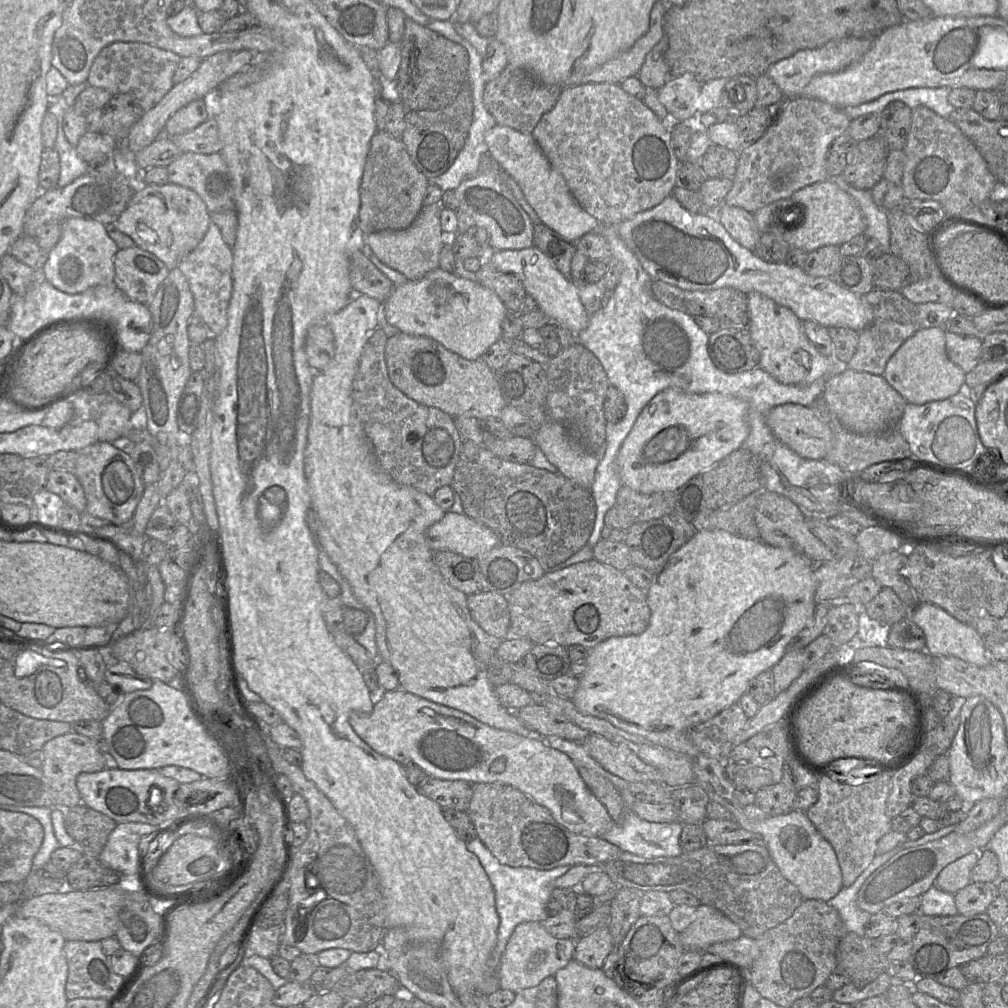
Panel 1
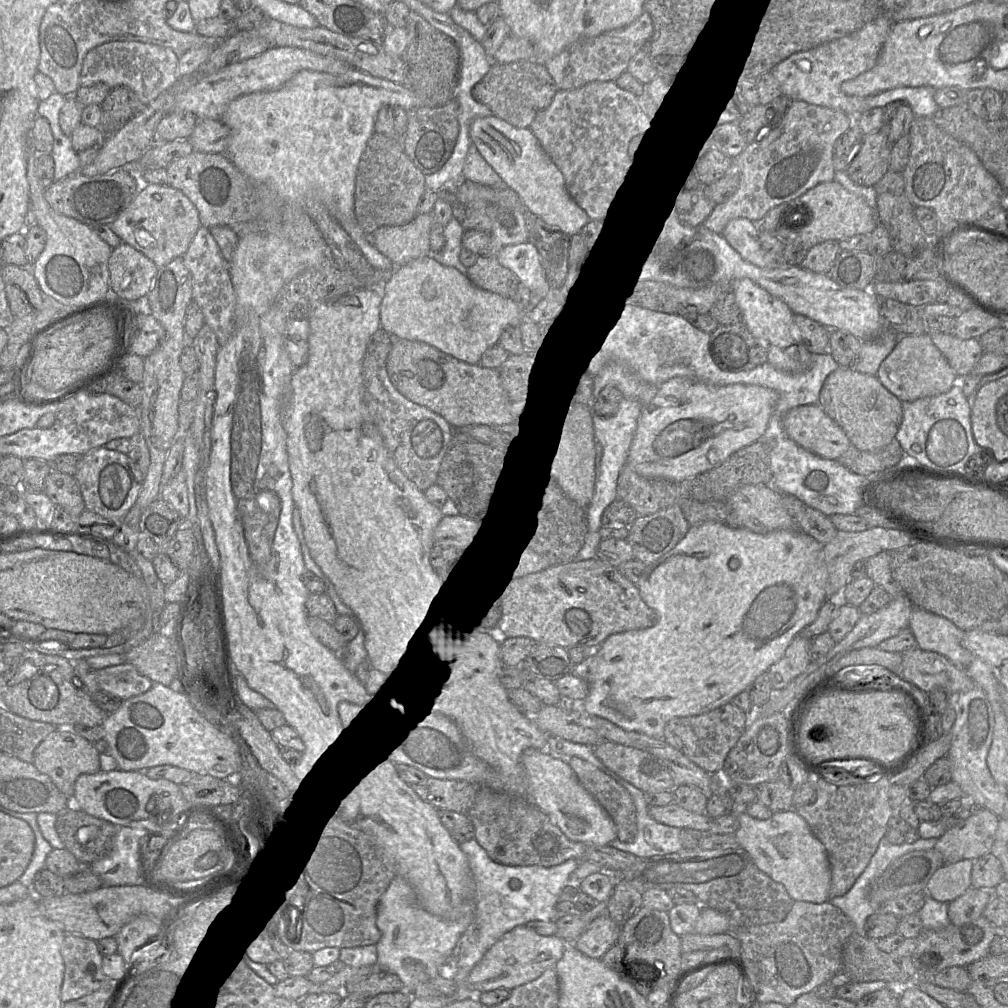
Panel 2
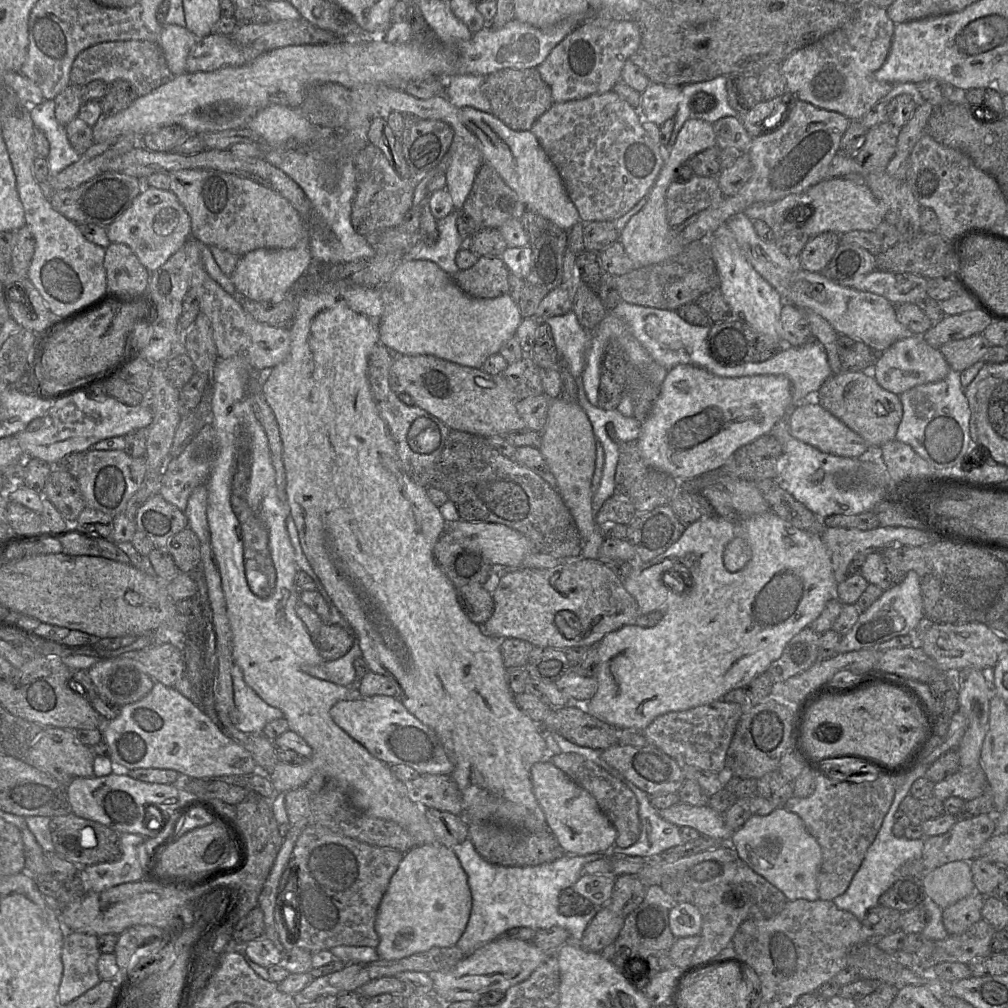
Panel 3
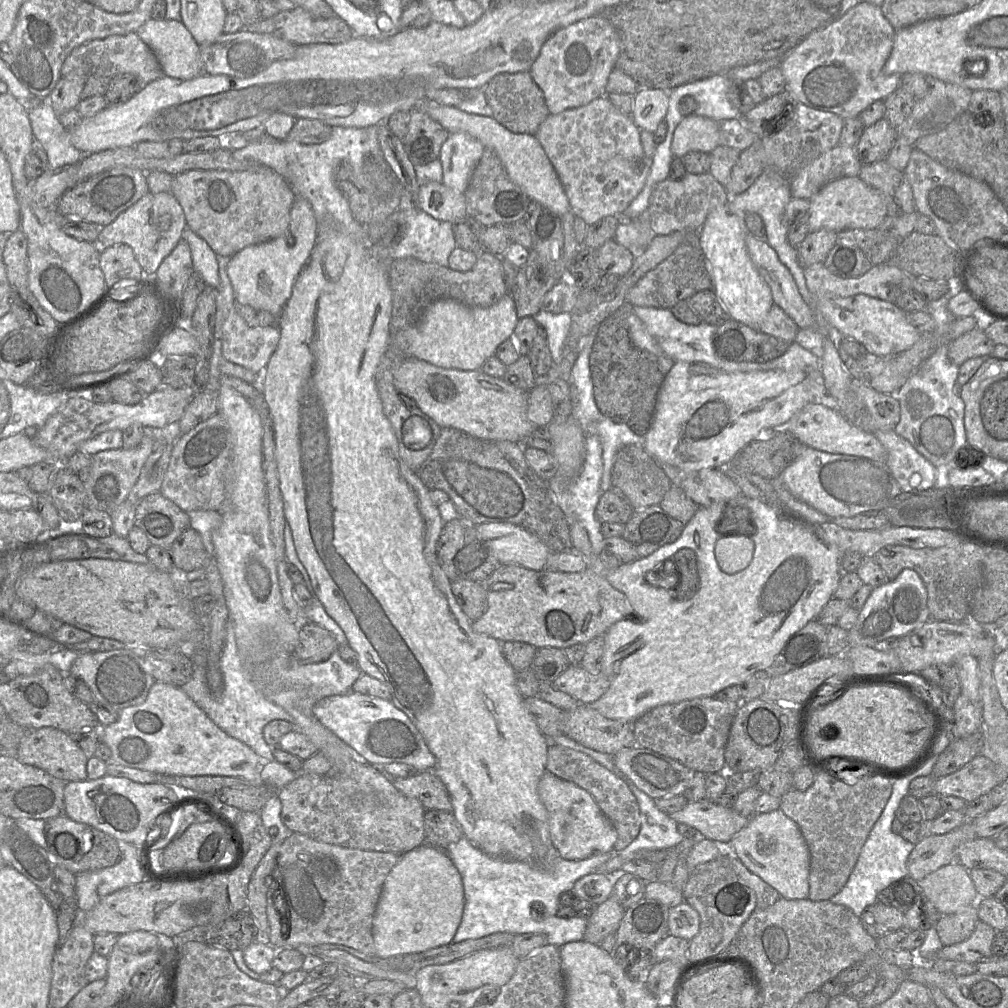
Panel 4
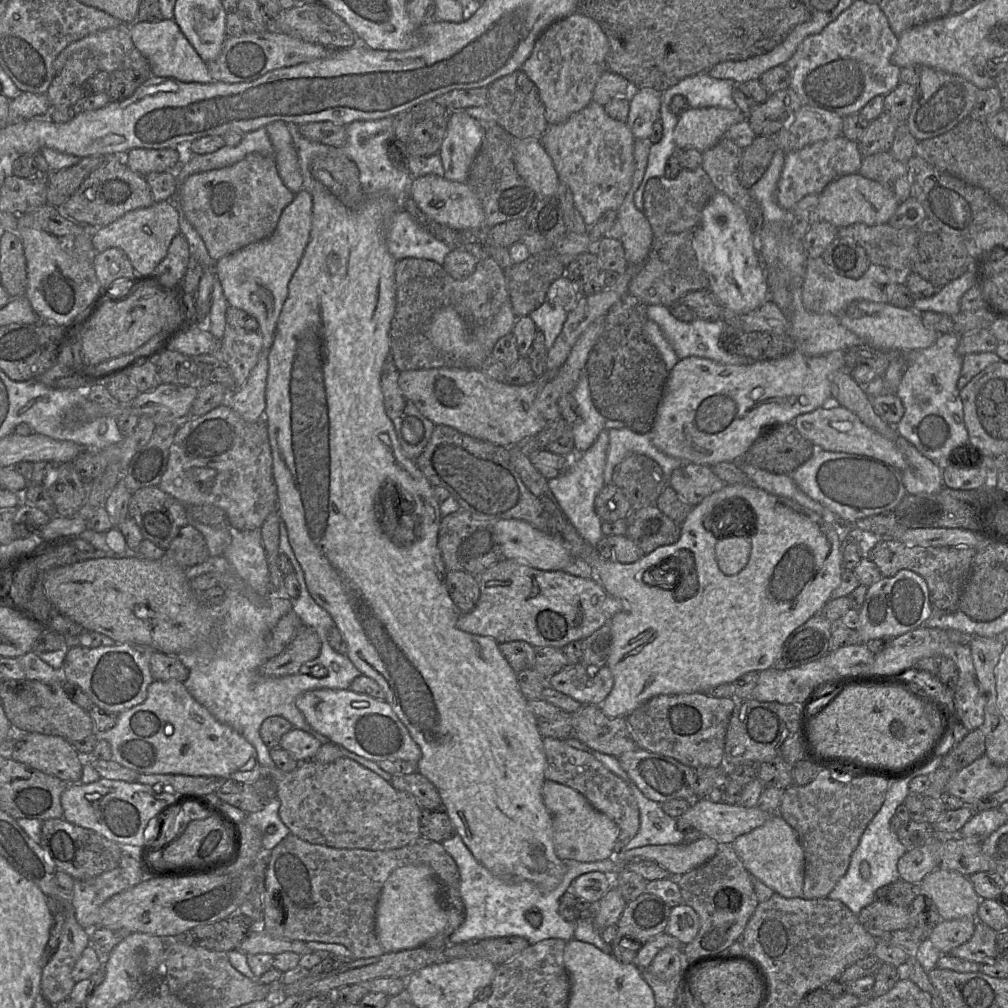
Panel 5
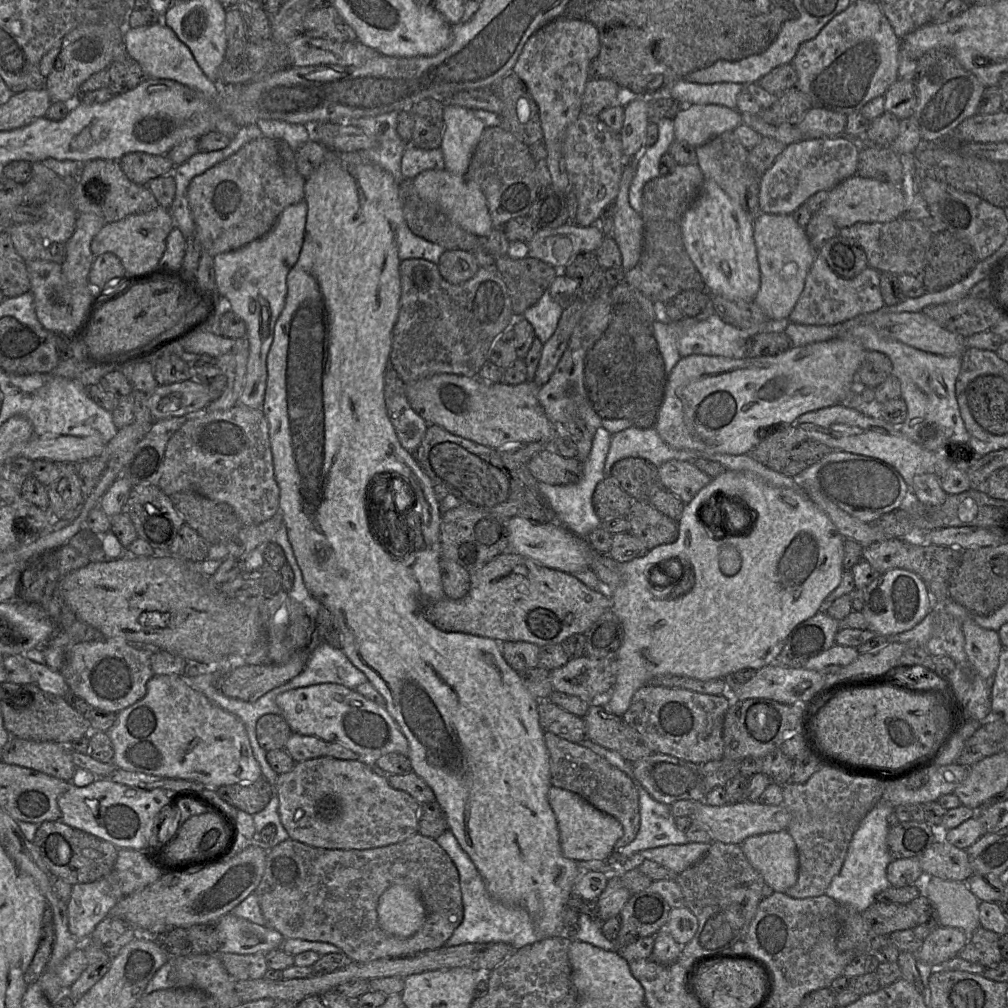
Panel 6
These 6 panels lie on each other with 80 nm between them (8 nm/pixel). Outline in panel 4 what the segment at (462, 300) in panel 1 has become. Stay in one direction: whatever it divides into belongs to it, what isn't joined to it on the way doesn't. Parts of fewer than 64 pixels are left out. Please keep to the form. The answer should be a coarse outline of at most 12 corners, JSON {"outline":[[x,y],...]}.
{"outline":[[510,294],[429,304],[392,336],[404,358],[481,370],[513,337]]}

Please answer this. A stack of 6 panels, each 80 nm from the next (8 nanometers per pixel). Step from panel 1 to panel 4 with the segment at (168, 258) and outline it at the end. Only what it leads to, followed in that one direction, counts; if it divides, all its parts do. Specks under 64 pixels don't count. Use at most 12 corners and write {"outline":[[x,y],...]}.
{"outline":[[149,192],[102,227],[95,244],[131,247],[154,276],[182,239],[171,192]]}

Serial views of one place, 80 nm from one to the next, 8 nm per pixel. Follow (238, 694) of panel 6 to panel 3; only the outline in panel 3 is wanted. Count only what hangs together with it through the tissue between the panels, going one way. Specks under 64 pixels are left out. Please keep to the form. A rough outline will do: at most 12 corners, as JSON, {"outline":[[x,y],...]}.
{"outline":[[324,623],[312,639],[324,660],[352,647],[349,628]]}

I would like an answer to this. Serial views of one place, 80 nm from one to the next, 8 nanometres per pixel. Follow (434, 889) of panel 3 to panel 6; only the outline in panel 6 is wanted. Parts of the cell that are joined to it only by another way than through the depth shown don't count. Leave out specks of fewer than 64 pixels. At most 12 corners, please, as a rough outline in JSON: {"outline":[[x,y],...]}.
{"outline":[[393,884],[380,896],[387,933],[414,935],[426,920],[417,893]]}

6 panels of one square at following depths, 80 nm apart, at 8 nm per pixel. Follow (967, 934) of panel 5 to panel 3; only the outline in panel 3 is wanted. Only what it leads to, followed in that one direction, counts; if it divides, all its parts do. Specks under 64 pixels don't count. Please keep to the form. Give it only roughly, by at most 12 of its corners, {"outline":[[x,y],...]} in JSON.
{"outline":[[973,893],[944,909],[948,935],[982,919],[983,896]]}

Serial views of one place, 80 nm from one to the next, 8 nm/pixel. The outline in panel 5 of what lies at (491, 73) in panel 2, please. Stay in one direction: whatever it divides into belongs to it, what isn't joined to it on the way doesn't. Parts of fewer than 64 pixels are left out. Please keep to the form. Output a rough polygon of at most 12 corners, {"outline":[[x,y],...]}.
{"outline":[[521,70],[487,87],[497,123],[541,140],[548,123],[535,84]]}

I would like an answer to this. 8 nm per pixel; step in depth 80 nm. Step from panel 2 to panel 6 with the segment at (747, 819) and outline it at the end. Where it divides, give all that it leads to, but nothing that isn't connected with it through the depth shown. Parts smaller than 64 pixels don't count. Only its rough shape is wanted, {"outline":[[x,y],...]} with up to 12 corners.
{"outline":[[787,830],[750,836],[740,847],[765,884],[797,882]]}

